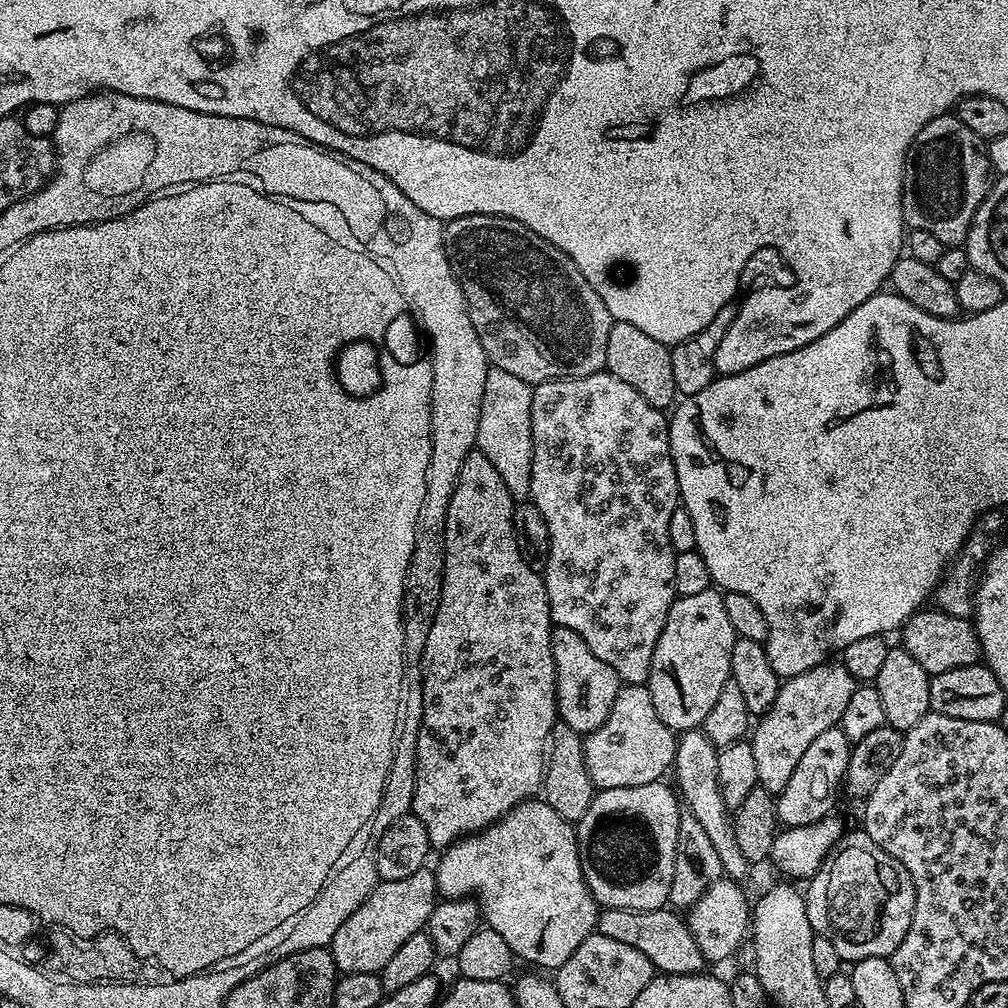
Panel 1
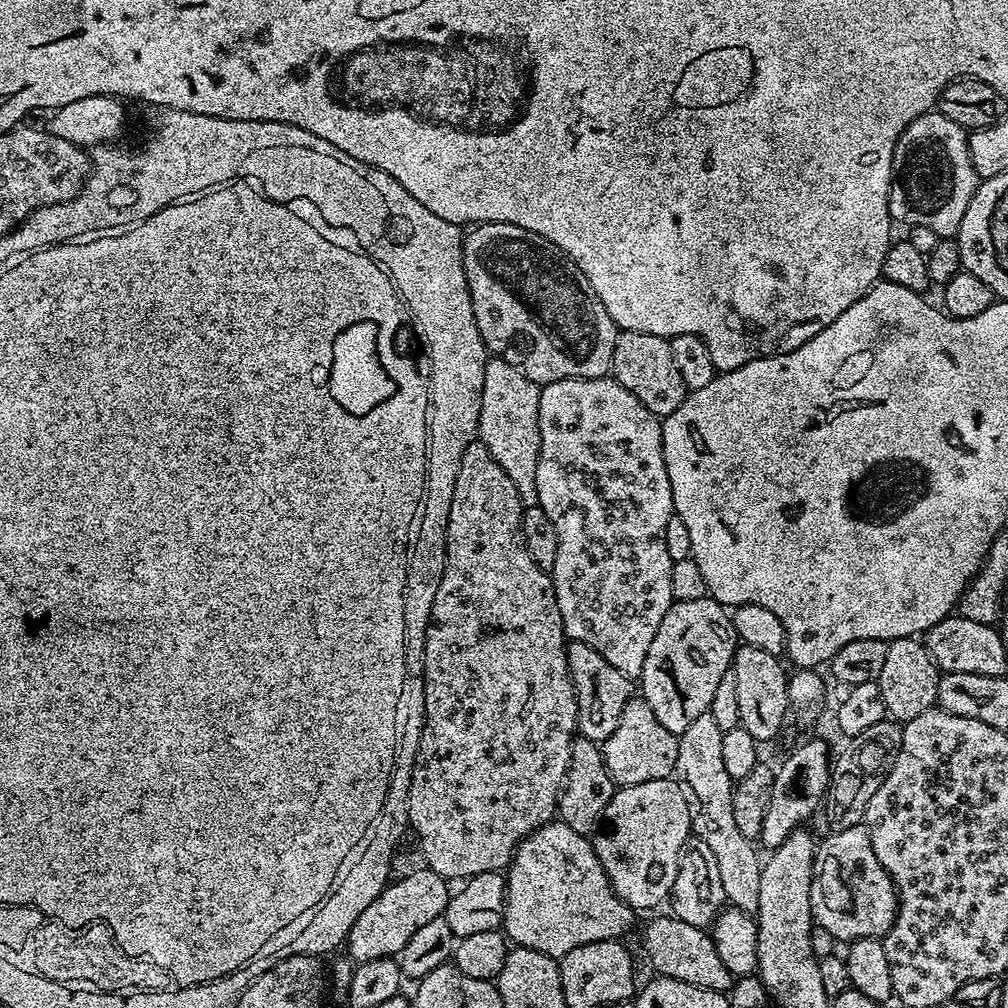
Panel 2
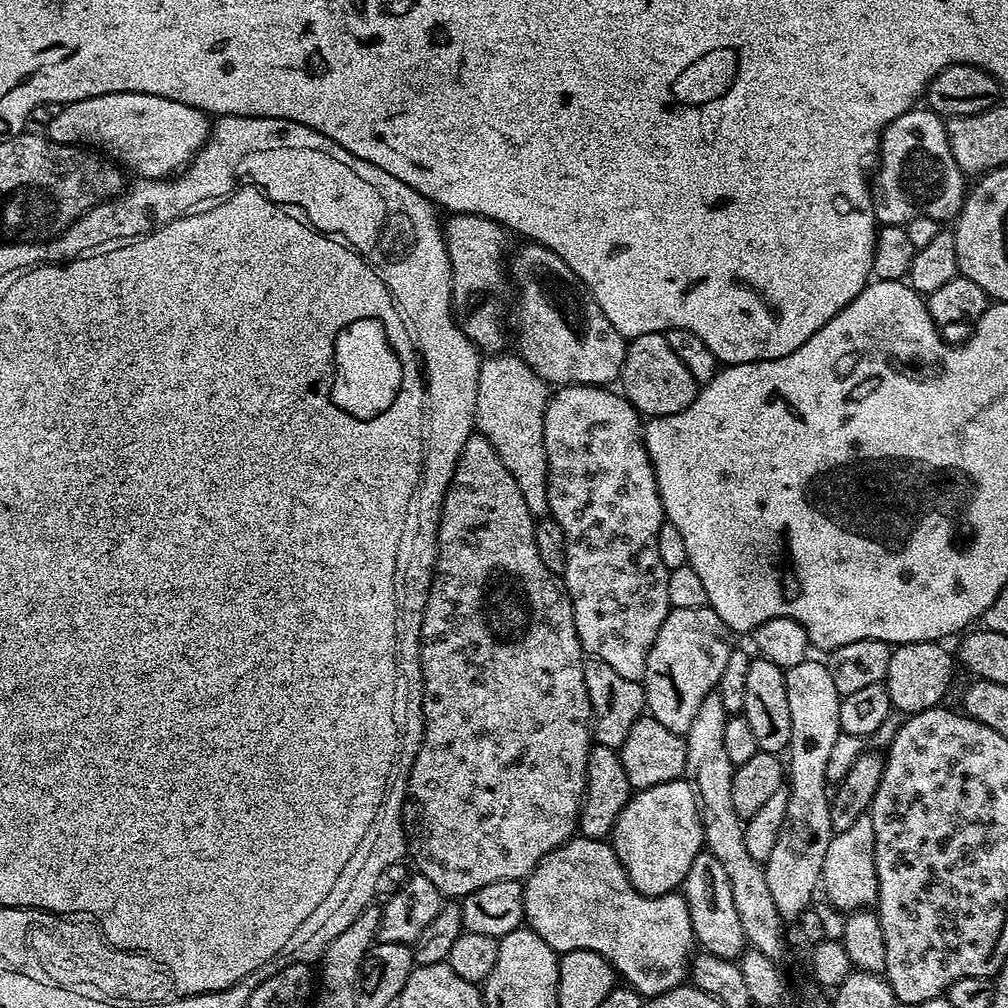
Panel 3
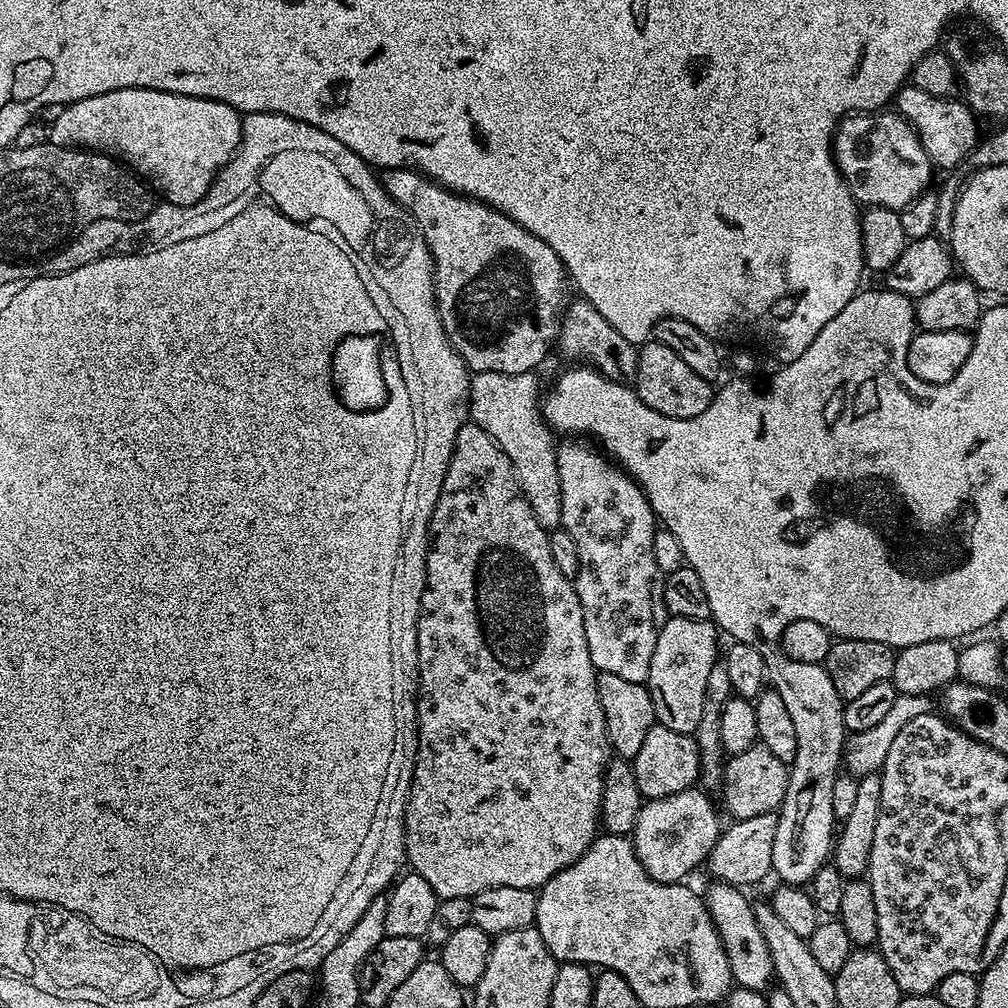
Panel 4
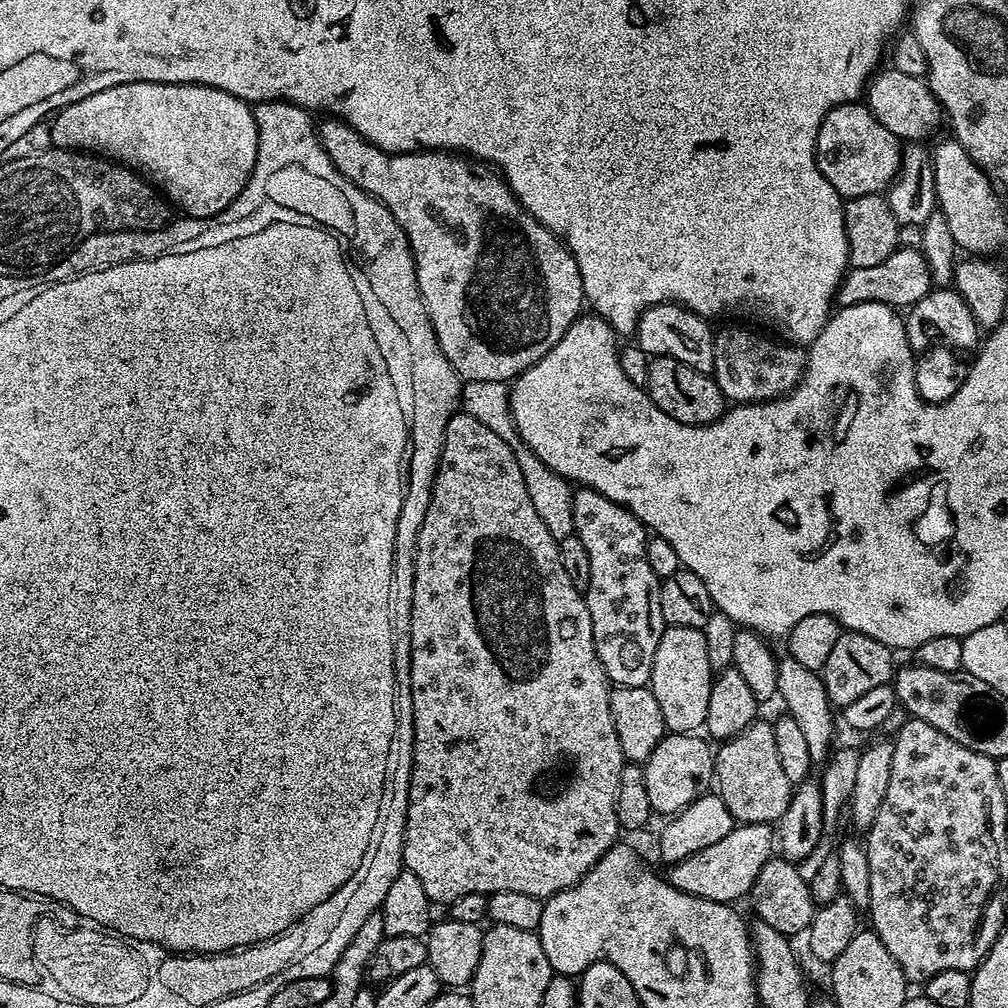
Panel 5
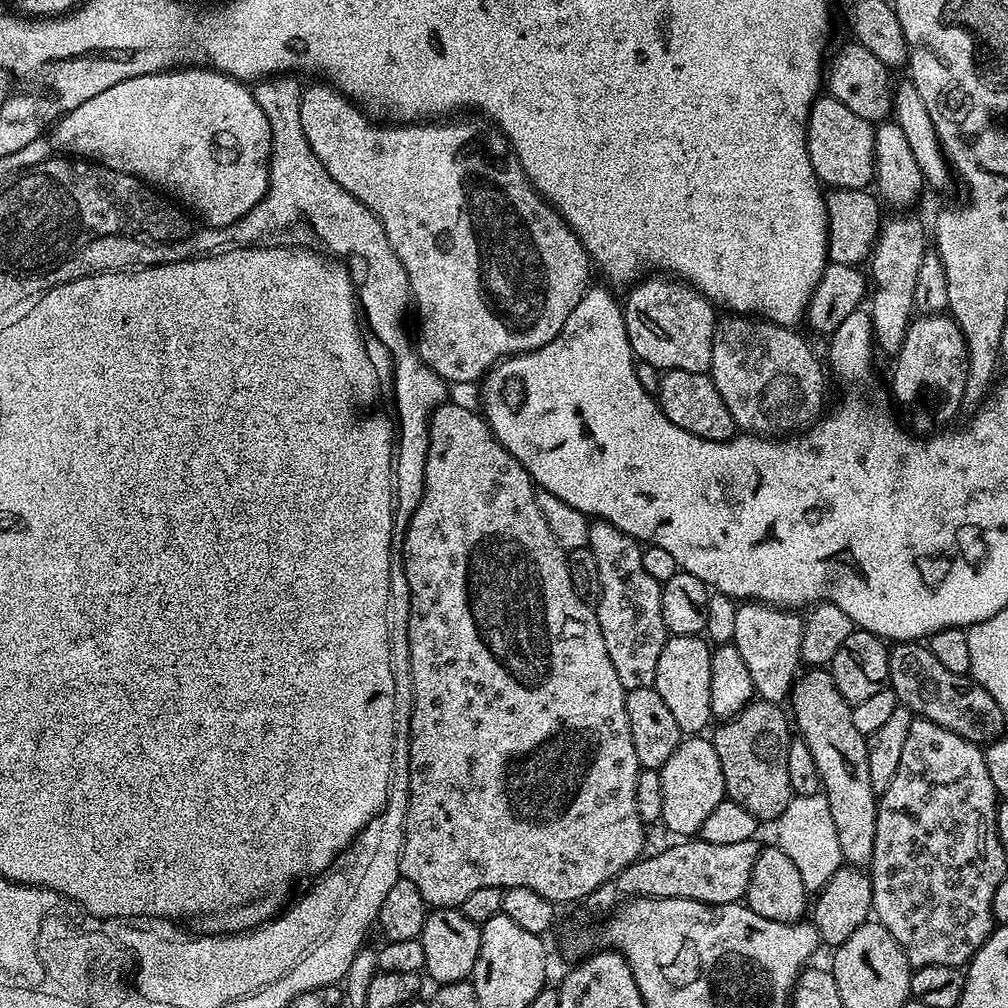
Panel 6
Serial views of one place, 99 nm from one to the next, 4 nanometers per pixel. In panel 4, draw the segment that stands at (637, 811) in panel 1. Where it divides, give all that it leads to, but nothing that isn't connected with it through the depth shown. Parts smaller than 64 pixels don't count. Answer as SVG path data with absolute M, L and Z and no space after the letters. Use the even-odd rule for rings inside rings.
M693 786L666 798L641 803L630 839L638 862L650 878L657 882L679 884L687 881L687 876L707 861L722 831L722 823L716 818L716 810L707 795L707 791Z

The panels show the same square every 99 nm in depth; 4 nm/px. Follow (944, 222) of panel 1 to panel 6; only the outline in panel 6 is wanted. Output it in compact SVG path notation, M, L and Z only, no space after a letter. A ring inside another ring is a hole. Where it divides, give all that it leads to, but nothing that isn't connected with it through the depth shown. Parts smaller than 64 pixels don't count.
M827 94L817 96L808 116L808 153L812 170L821 185L834 188L867 189L874 180L872 154L873 121L858 118L850 106L842 106L838 98Z

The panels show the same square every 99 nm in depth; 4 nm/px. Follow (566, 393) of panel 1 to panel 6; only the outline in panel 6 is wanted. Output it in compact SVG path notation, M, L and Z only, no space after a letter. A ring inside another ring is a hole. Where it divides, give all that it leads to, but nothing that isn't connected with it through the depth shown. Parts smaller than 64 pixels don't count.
M596 518L588 526L588 546L598 561L600 598L594 605L606 654L618 670L618 682L625 690L650 688L656 682L658 654L670 633L662 622L661 581L650 578L642 566L642 545L610 522Z

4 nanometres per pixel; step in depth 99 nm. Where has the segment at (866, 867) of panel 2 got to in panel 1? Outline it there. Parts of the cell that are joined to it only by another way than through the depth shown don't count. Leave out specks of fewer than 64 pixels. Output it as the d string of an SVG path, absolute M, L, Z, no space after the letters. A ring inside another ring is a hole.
M862 830L849 831L840 837L836 847L828 854L822 867L812 875L806 884L804 905L815 935L830 938L834 950L838 950L841 961L855 962L862 958L888 958L906 938L914 914L914 882L902 866L902 862L888 856L878 842L874 842Z

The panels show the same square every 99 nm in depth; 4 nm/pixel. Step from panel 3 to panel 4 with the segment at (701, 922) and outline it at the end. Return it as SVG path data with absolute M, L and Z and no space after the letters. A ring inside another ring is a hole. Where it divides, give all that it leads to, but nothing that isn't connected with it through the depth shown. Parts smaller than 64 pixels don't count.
M712 882L708 892L703 893L704 905L720 935L724 953L730 962L733 981L739 987L758 992L773 983L772 959L770 950L766 947L766 938L762 938L762 930L758 930L756 913L740 892L743 891L737 885Z

